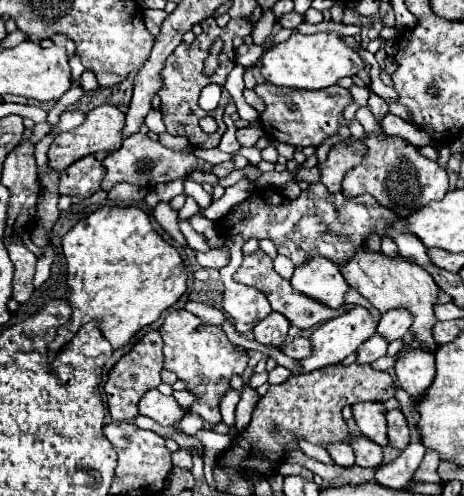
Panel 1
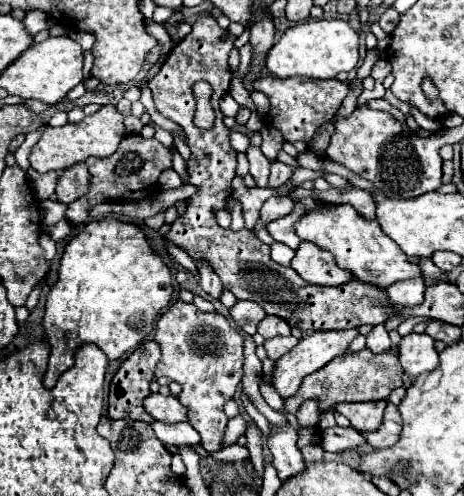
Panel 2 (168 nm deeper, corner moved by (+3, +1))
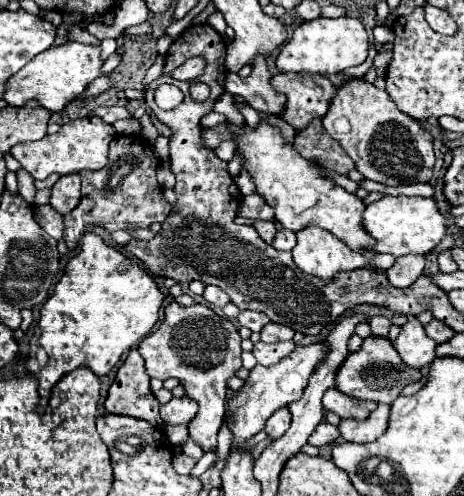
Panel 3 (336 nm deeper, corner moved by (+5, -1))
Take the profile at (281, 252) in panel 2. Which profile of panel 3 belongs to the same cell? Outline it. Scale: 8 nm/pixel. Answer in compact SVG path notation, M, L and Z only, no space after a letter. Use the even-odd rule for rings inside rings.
M284 230L284 232L276 234L272 248L280 250L280 252L290 252L294 248L294 244L296 244L296 234L292 234L290 230Z

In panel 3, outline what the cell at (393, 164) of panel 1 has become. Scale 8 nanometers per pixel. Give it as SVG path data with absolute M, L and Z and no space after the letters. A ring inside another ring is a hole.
M350 80L340 86L322 124L328 136L354 160L356 170L364 178L386 186L430 182L436 162L432 134L426 132L414 118L400 112L390 96L384 90L378 90L374 84Z

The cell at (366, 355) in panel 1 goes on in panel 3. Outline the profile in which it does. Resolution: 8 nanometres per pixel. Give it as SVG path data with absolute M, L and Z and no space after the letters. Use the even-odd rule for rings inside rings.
M376 316L370 320L370 328L372 328L372 336L376 338L388 338L388 330L390 330L390 320L384 316Z

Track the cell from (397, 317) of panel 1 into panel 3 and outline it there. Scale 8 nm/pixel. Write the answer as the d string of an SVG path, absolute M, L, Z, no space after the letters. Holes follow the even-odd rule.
M408 254L398 258L398 262L390 270L386 270L386 276L392 286L408 288L412 286L412 282L416 282L416 278L422 276L422 270L424 270L424 256Z

